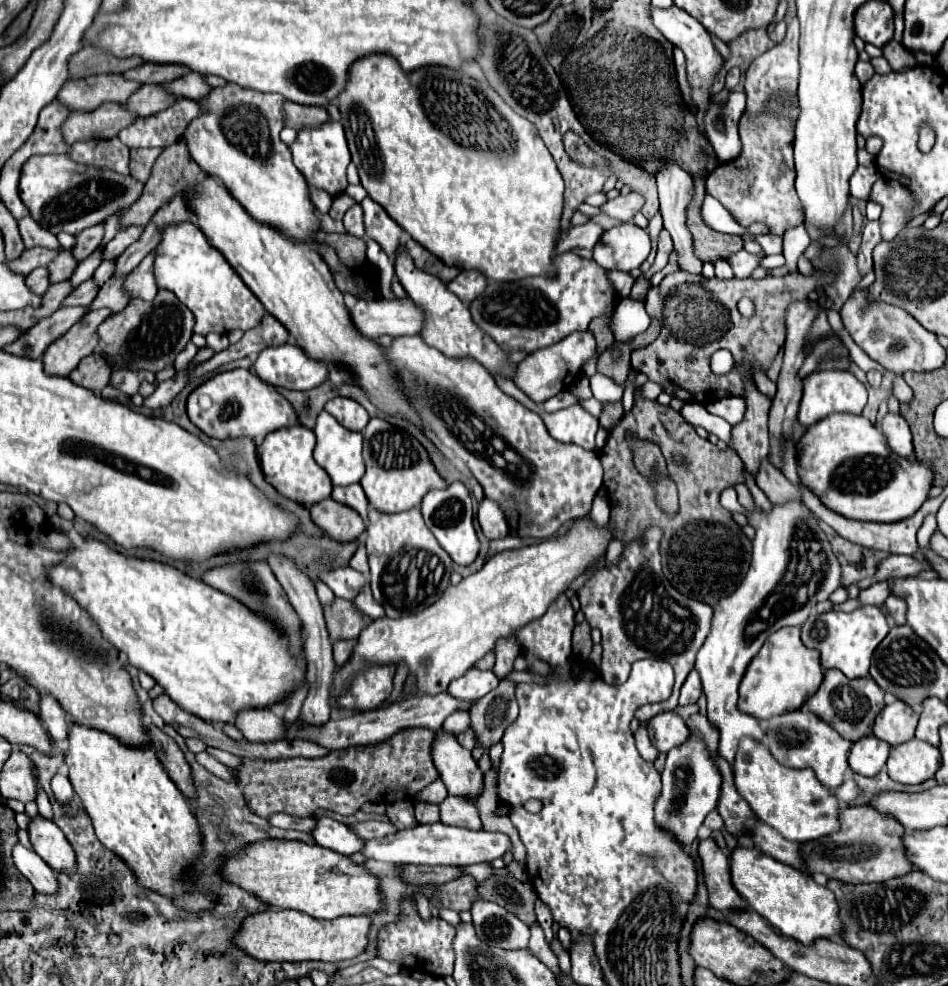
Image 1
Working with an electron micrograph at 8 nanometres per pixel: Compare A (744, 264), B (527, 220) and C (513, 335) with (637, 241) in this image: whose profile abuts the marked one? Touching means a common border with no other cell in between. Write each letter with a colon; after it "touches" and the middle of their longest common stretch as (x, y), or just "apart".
A: apart
B: apart
C: touches (600, 265)

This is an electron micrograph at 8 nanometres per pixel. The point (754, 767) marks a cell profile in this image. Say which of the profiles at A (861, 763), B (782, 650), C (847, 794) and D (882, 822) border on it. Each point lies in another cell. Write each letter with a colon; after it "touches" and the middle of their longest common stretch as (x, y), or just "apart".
A: apart
B: apart
C: touches (837, 797)
D: touches (828, 834)

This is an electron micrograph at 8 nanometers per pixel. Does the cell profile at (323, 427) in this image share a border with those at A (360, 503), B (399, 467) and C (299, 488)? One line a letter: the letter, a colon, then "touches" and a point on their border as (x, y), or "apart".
A: touches (346, 485)
B: touches (362, 456)
C: touches (316, 461)

